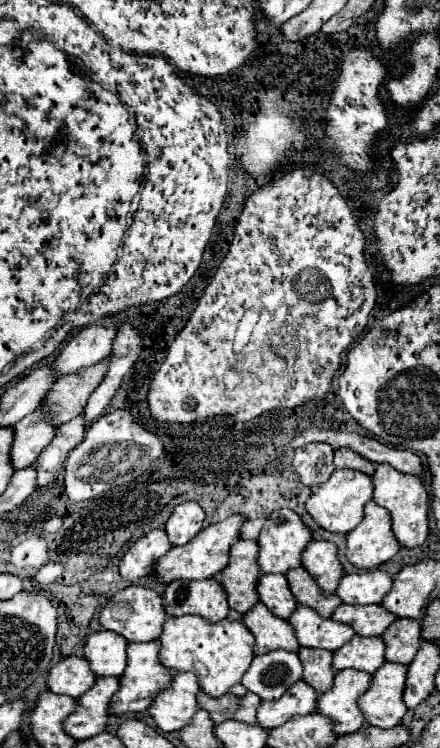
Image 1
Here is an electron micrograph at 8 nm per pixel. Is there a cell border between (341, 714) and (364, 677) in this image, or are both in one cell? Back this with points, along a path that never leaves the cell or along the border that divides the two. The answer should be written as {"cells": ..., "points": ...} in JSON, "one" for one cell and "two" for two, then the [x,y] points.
{"cells":"one","points":[[339,711]]}

